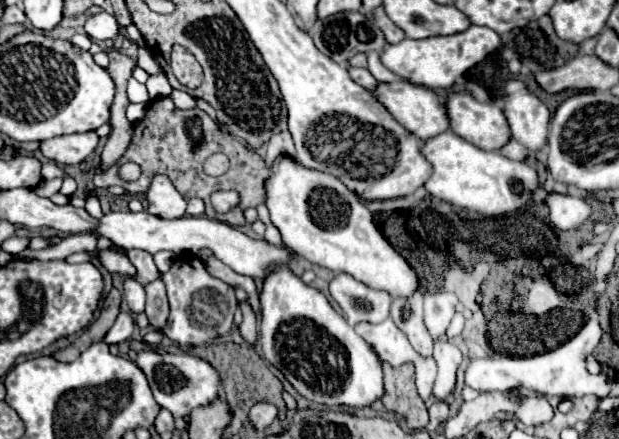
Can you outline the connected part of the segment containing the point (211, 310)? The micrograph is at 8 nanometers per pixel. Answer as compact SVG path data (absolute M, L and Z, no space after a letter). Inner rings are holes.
M129 250L127 252L129 262L137 268L137 276L151 276L151 280L161 278L165 288L167 288L167 298L169 298L169 318L167 324L163 326L163 334L181 344L181 346L197 346L197 344L205 344L209 340L215 340L217 336L223 336L231 330L233 326L233 314L237 308L237 298L235 298L235 290L209 276L203 262L197 256L177 256L175 264L171 266L169 272L159 274L151 254L143 252L143 250Z

